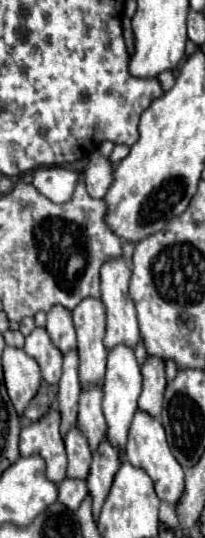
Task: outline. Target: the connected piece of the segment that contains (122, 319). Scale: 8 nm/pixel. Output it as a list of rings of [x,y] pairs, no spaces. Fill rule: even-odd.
[[[122,257],[110,259],[110,263],[102,267],[100,299],[106,307],[106,337],[104,337],[106,349],[112,349],[116,345],[128,345],[136,349],[140,341],[136,309],[128,295],[128,281],[130,281],[130,267]]]

